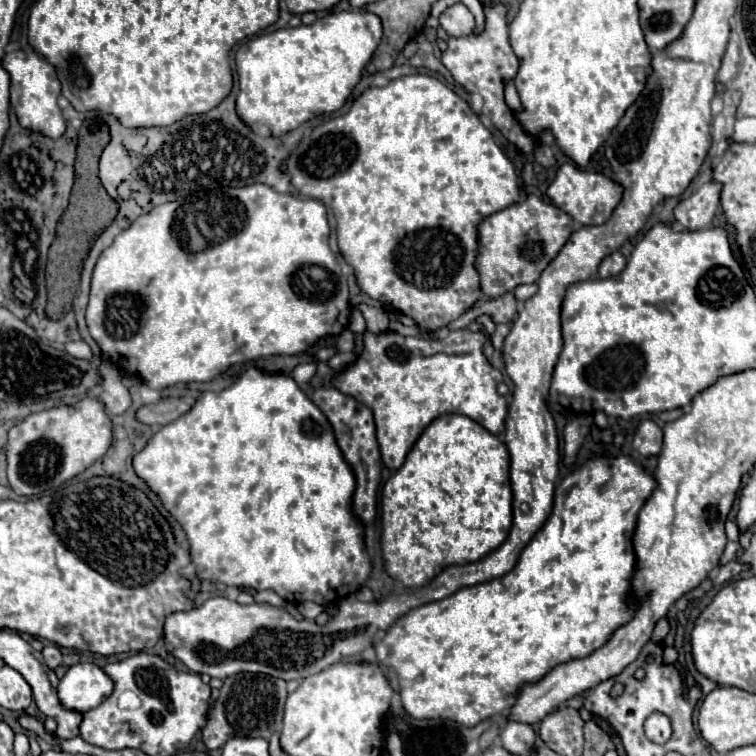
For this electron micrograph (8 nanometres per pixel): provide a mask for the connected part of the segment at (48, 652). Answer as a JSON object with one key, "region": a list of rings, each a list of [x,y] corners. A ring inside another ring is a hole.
{"region":[[[46,644],[42,650],[42,656],[44,656],[44,662],[48,664],[48,668],[56,668],[62,664],[62,652],[57,645]]]}

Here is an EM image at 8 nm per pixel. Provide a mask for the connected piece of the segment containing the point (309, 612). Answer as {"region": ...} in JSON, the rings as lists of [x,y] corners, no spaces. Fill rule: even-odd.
{"region":[[[302,602],[302,604],[298,604],[296,608],[298,608],[298,612],[300,612],[304,618],[308,618],[308,620],[314,620],[314,618],[322,612],[322,606],[318,606],[318,604],[314,604],[314,602]]]}

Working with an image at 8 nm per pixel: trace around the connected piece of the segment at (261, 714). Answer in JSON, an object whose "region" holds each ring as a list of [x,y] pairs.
{"region":[[[240,672],[224,680],[220,688],[220,698],[216,708],[202,730],[202,740],[208,750],[216,750],[226,744],[232,736],[248,736],[248,738],[270,738],[274,732],[282,728],[284,704],[286,704],[286,682],[280,678],[272,678],[266,674],[248,674]]]}

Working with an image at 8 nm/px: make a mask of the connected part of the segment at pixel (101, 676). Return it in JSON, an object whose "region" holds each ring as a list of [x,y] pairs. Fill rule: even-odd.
{"region":[[[80,662],[70,666],[64,678],[60,680],[58,698],[70,710],[88,712],[100,702],[104,702],[112,694],[112,690],[114,682],[100,666]]]}

